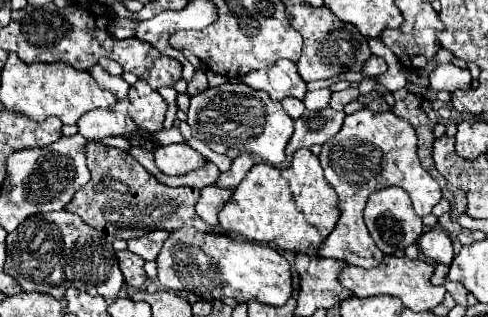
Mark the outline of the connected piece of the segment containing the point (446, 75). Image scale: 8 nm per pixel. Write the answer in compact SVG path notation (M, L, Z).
M435 63L435 69L429 73L429 81L433 91L449 91L455 93L459 89L471 89L471 73L465 67L453 63Z

